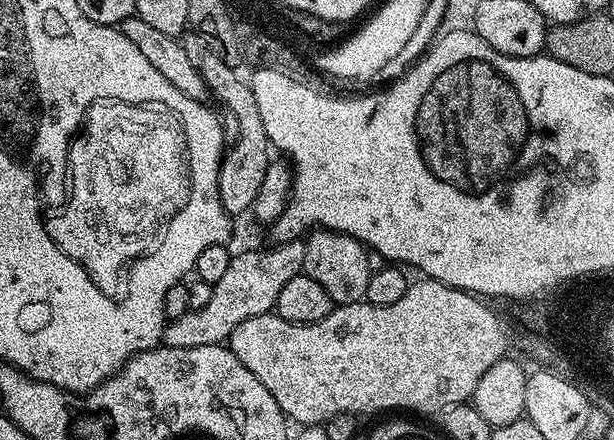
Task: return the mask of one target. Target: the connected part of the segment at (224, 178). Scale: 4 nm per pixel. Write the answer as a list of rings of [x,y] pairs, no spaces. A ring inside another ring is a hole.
[[[208,53],[199,59],[201,76],[209,87],[209,94],[218,99],[231,114],[237,118],[237,140],[221,157],[219,169],[219,201],[223,201],[225,214],[234,217],[250,210],[259,193],[259,185],[263,185],[263,173],[267,173],[267,165],[271,162],[271,144],[263,129],[263,117],[259,109],[259,101],[255,101],[255,93],[248,82],[241,83],[236,75],[234,64],[221,58],[220,54]]]

